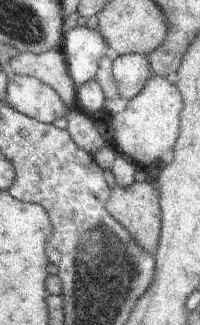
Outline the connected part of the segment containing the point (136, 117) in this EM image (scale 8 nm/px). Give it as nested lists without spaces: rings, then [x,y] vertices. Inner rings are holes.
[[[153,74],[145,88],[131,99],[126,110],[114,118],[114,146],[138,168],[155,164],[167,152],[174,150],[180,133],[180,114],[184,107],[182,94],[174,83]]]

